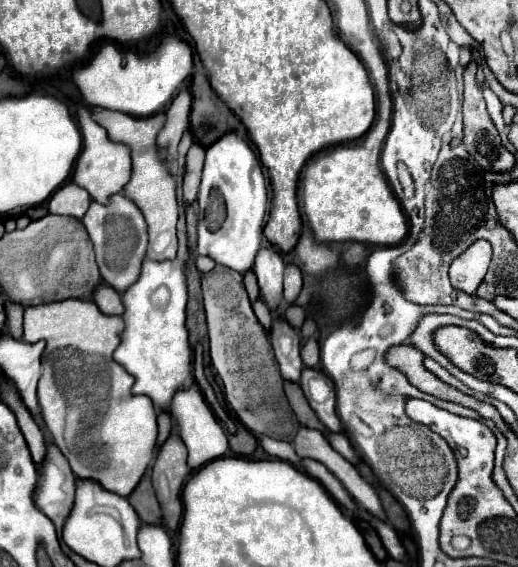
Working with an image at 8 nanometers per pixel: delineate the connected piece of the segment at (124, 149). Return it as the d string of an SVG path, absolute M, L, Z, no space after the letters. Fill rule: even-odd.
M79 107L77 115L80 131L82 131L82 151L76 159L72 181L78 187L86 189L94 201L106 203L110 195L122 191L122 187L128 183L128 179L131 177L130 149L126 145L114 143L108 137L106 130L91 117L87 107Z

